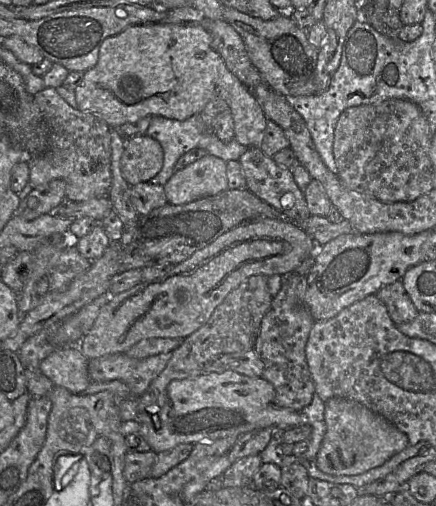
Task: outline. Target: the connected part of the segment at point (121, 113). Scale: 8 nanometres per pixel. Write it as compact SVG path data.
M134 25L106 38L100 46L96 65L84 72L83 80L73 92L79 111L102 118L114 129L147 116L183 121L199 114L215 98L228 104L234 121L234 138L243 146L258 147L269 121L251 91L228 70L224 60L212 48L210 34L200 25Z

